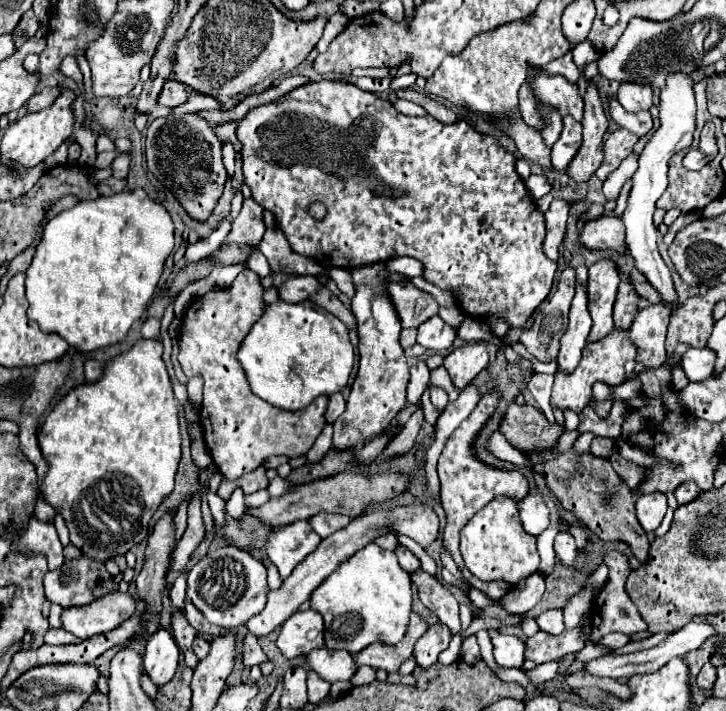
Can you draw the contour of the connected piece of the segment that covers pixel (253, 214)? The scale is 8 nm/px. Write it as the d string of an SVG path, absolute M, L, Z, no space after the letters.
M245 198L243 208L239 216L231 224L231 232L227 234L225 242L235 242L235 244L259 244L267 226L263 222L263 208L253 200Z

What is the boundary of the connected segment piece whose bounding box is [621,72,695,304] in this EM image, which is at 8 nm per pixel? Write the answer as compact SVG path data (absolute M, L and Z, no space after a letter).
M679 72L671 74L667 78L665 88L661 90L661 104L659 104L659 130L653 134L653 138L649 140L649 144L645 146L643 154L639 156L639 168L633 174L633 188L629 194L629 202L627 208L621 216L625 230L627 230L627 248L629 254L635 258L635 266L639 272L643 272L647 276L647 280L659 290L661 298L665 304L675 304L677 302L677 294L671 282L671 274L667 264L663 262L659 248L657 248L657 228L653 224L653 212L655 212L655 204L661 198L661 194L667 188L667 162L669 158L683 150L689 148L693 142L693 132L695 132L695 96L693 96L693 80L691 76L683 76Z

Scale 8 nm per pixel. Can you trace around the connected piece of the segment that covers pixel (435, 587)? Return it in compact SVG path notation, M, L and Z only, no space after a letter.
M415 570L411 574L413 582L417 584L419 588L419 598L421 602L437 614L437 618L447 624L451 628L453 634L459 632L461 628L461 622L459 622L459 604L455 600L455 596L441 584L439 578L427 574L425 570Z

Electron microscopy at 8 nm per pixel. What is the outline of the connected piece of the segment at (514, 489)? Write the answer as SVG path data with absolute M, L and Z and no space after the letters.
M497 390L487 392L481 398L481 402L477 404L477 408L469 414L469 418L463 420L461 426L449 436L445 448L443 448L443 452L439 456L439 462L437 462L437 470L439 470L439 478L441 478L441 504L443 504L443 510L447 514L447 526L443 530L443 544L451 552L451 556L455 558L457 566L463 570L469 586L483 590L493 600L499 600L503 594L507 594L511 590L511 584L507 584L503 580L501 582L483 582L483 580L475 578L465 568L463 556L459 552L459 534L461 534L461 528L473 518L473 514L477 514L495 496L505 495L521 500L529 493L529 480L521 472L517 472L517 470L501 470L501 468L495 468L495 466L489 466L483 460L479 460L475 456L475 452L473 452L475 440L477 440L479 432L483 430L483 426L487 424L487 420L495 414L499 400L501 400L501 392L497 392Z

